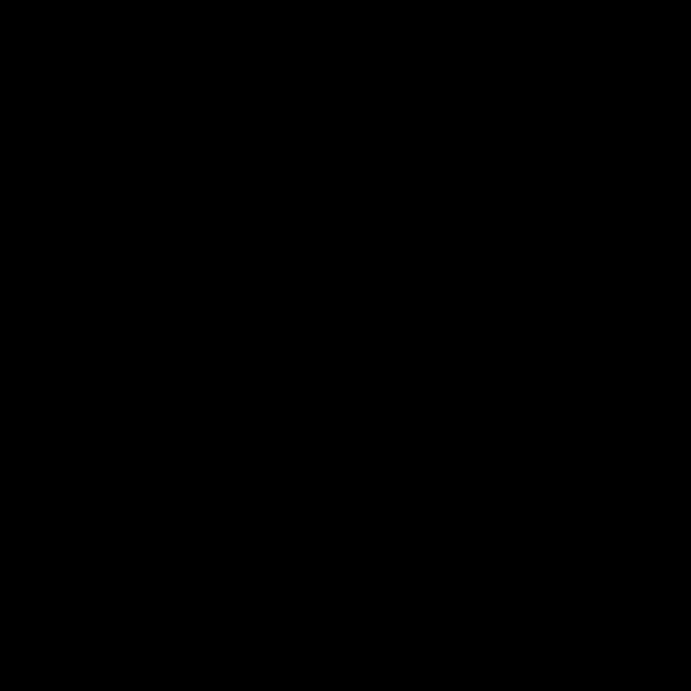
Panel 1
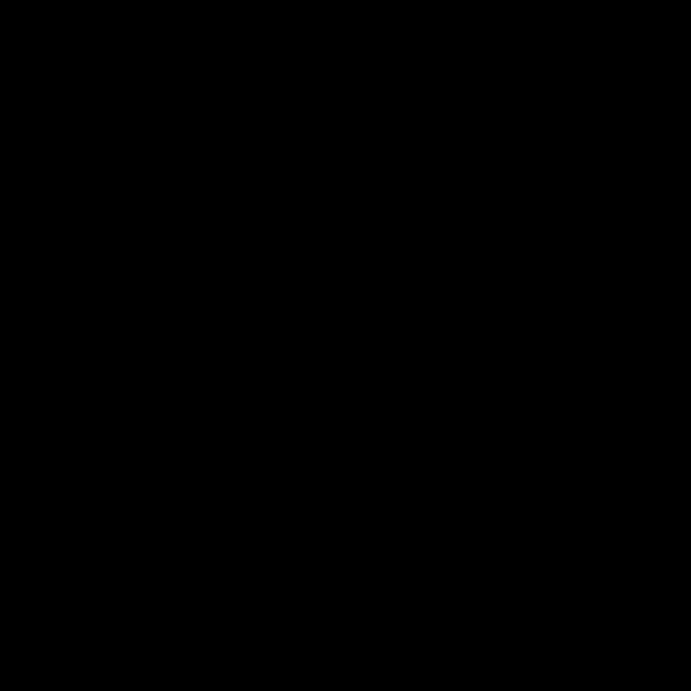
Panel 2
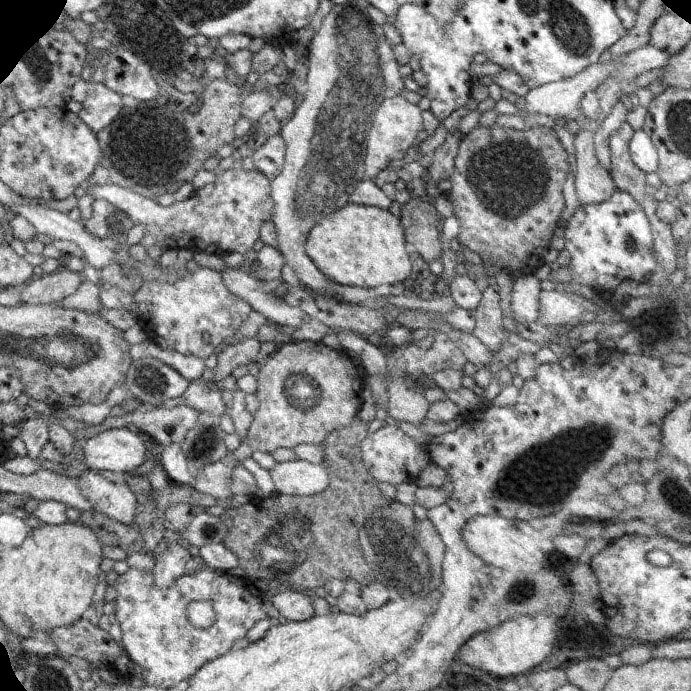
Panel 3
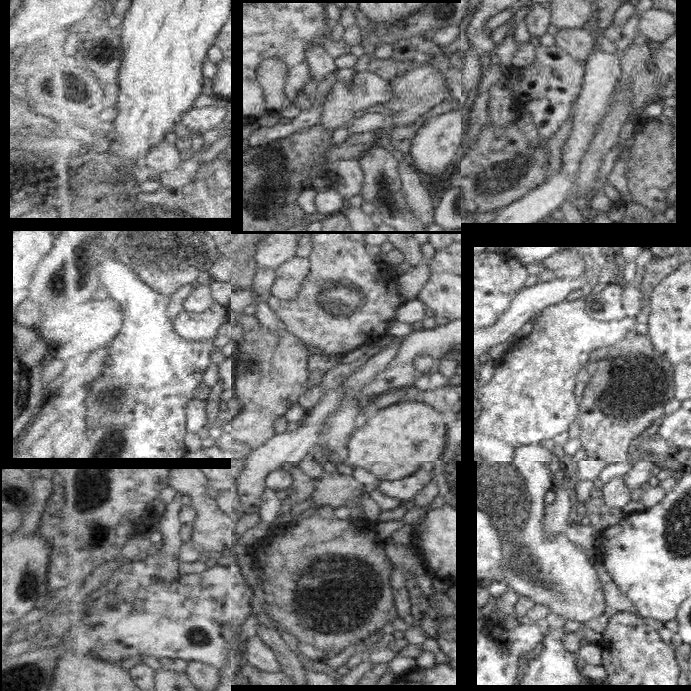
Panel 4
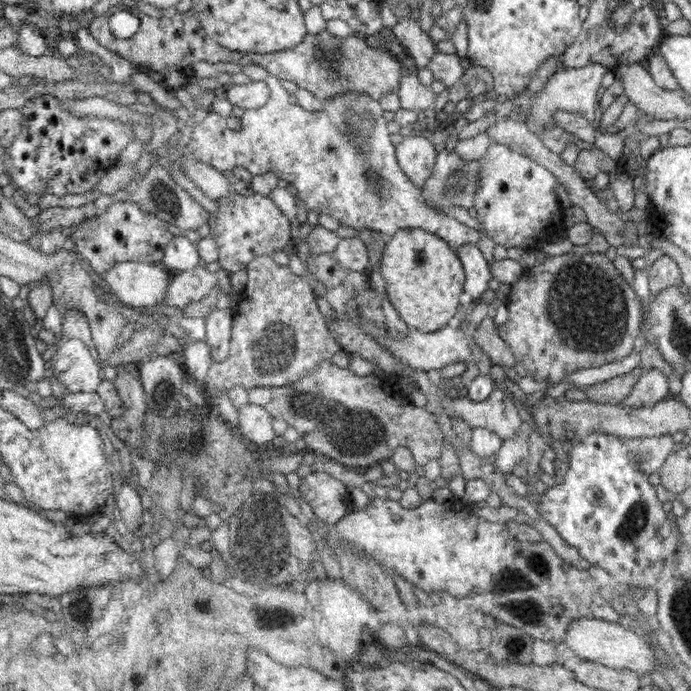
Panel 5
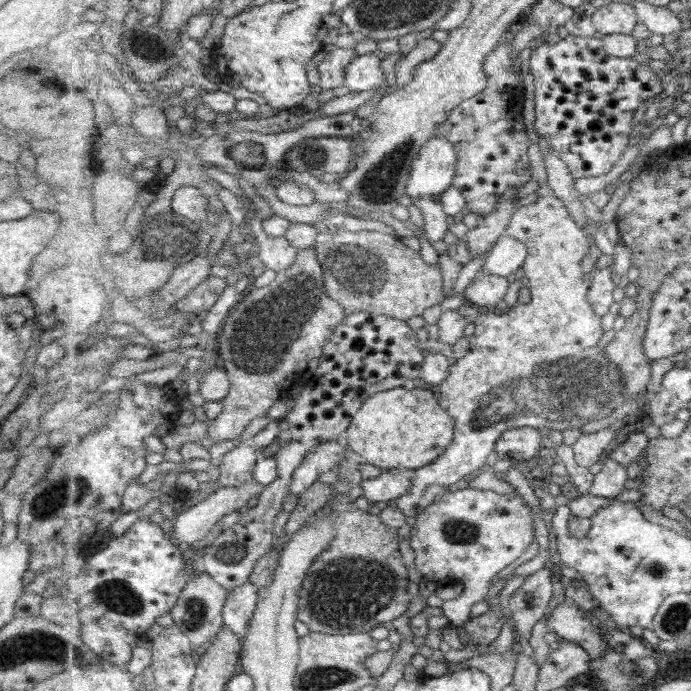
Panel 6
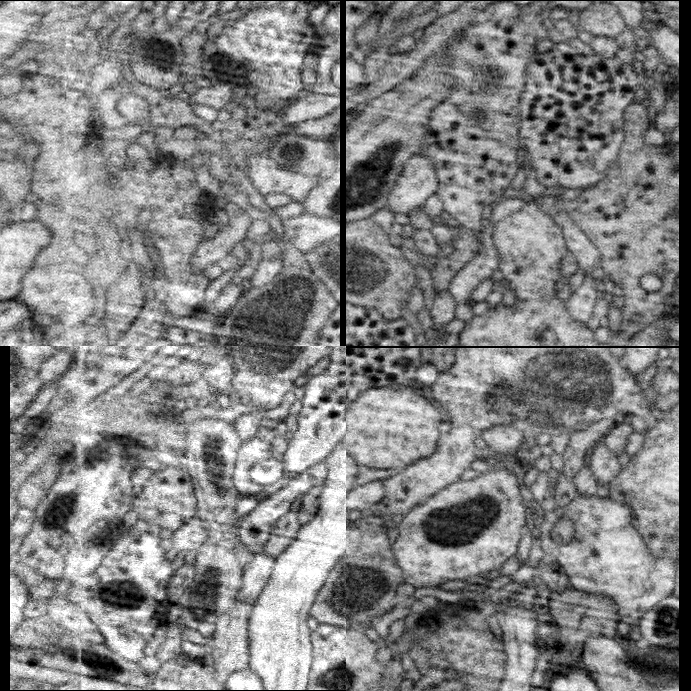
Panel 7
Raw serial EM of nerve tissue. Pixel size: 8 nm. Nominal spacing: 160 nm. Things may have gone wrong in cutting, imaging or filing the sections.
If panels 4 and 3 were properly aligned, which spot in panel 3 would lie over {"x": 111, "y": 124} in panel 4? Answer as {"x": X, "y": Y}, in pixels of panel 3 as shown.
{"x": 364, "y": 669}

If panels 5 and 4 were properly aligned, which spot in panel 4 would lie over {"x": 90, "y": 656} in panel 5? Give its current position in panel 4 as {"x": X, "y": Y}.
{"x": 65, "y": 60}

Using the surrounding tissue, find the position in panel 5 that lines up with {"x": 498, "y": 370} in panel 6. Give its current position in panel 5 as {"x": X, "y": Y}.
{"x": 346, "y": 191}

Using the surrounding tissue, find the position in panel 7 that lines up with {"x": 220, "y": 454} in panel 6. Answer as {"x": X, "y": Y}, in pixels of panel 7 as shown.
{"x": 229, "y": 453}

